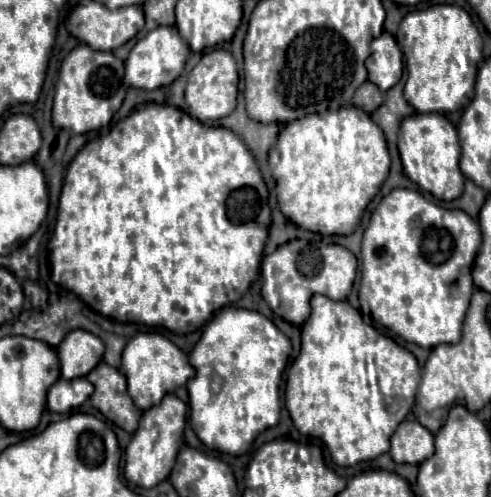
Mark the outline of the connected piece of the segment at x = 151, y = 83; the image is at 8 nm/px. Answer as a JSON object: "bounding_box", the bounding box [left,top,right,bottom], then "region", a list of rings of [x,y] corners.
{"bounding_box":[124,26,190,90],"region":[[[160,26],[150,30],[142,40],[134,44],[126,58],[126,76],[124,82],[134,88],[144,88],[144,90],[156,90],[160,86],[172,84],[184,70],[186,58],[190,54],[188,44],[180,38],[176,32],[176,26]]]}

